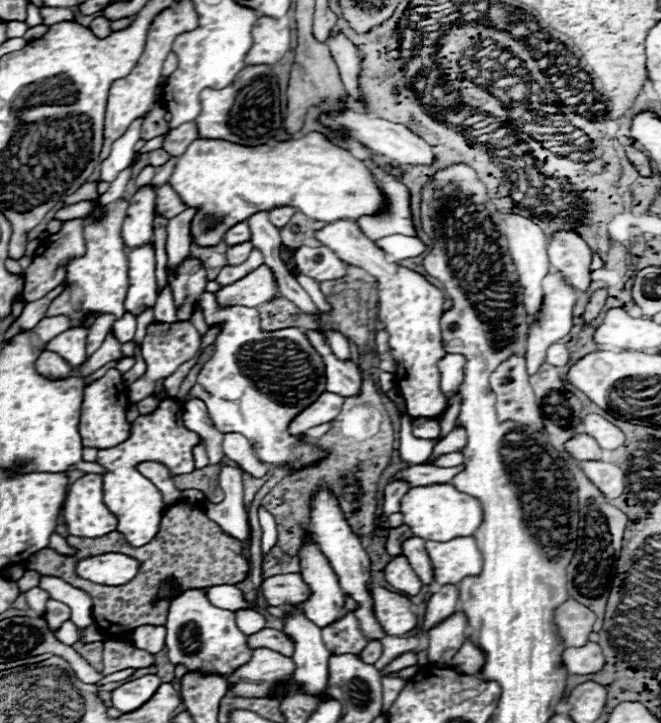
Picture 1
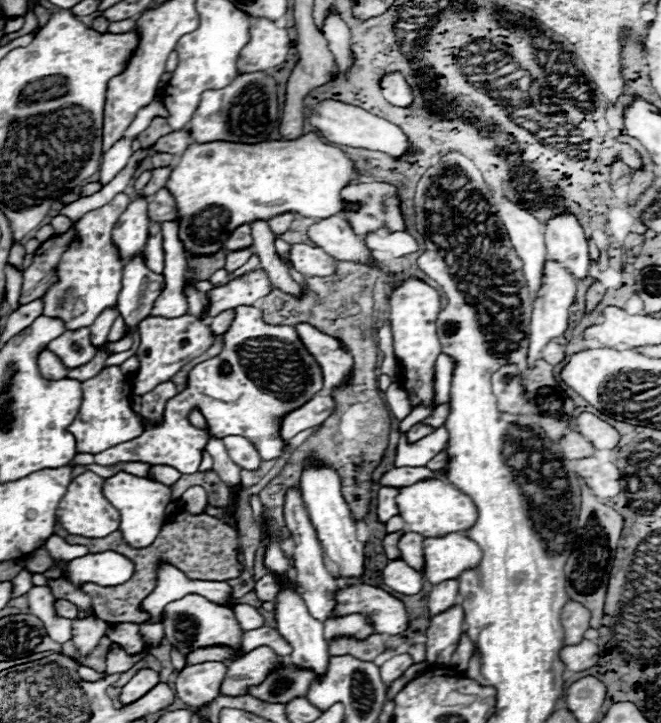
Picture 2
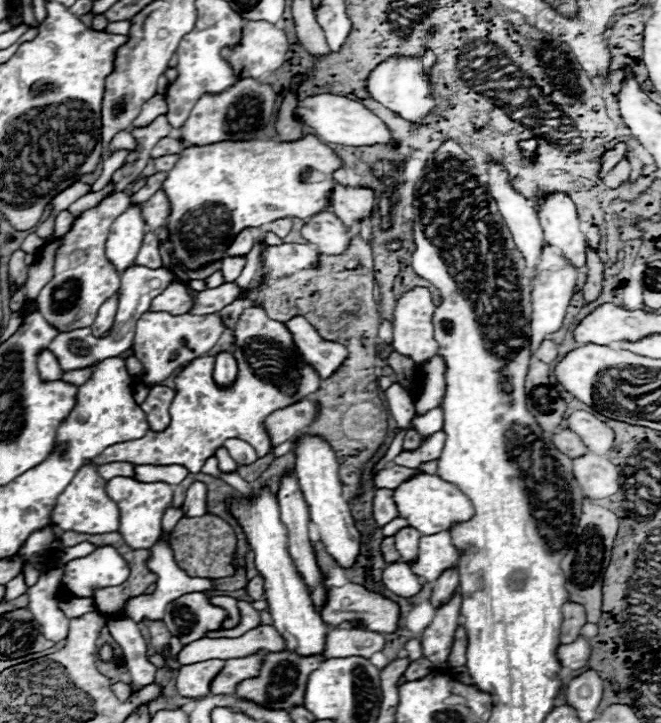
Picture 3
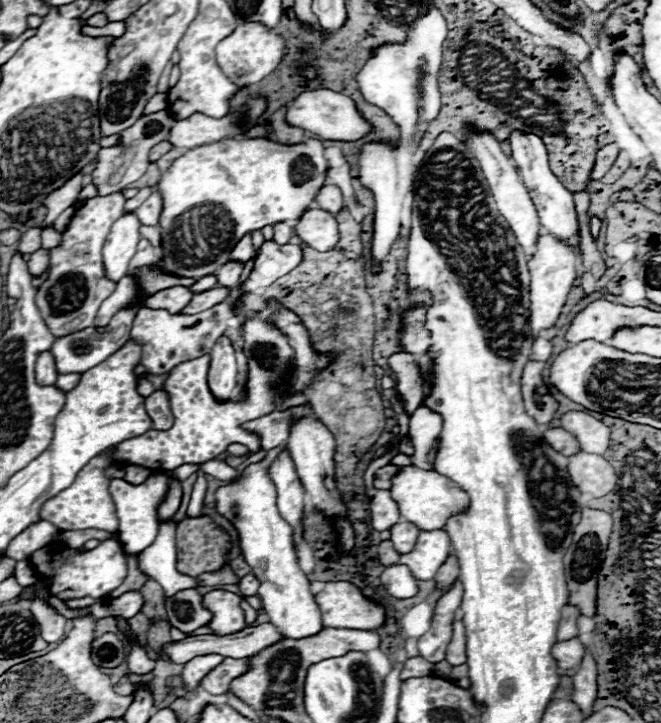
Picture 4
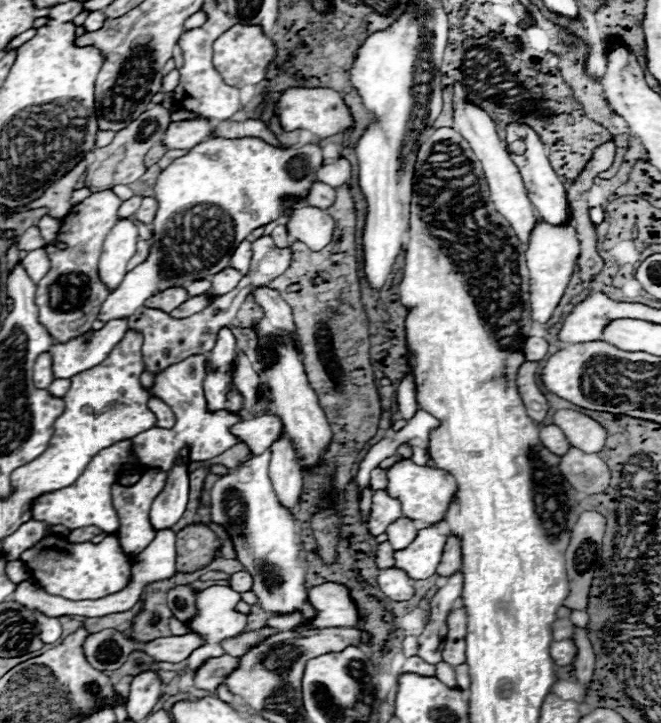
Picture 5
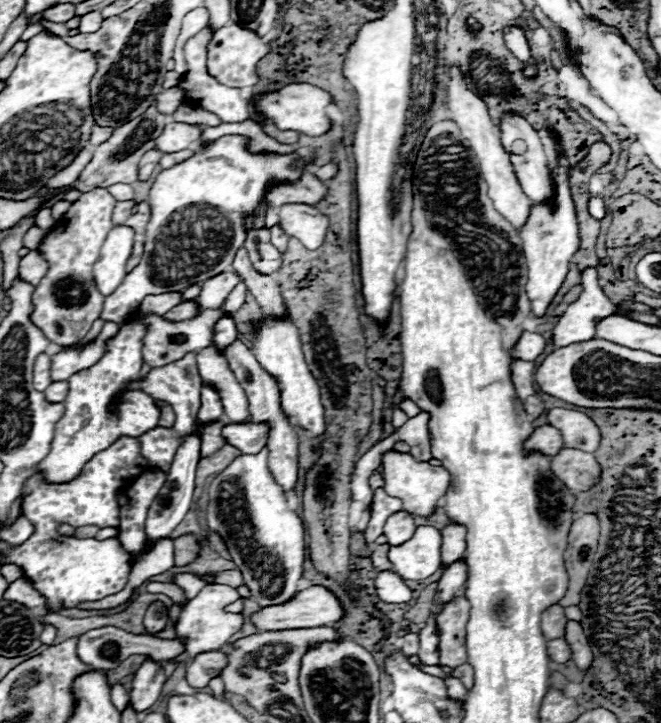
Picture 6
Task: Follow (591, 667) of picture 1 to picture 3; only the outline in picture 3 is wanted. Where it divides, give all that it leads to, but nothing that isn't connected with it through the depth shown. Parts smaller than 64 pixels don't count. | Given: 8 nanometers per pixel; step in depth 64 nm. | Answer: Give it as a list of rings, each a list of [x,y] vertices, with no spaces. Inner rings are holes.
[[[578,638],[578,640],[574,640],[574,644],[560,644],[556,656],[564,668],[578,670],[578,668],[588,664],[590,646],[584,638]]]

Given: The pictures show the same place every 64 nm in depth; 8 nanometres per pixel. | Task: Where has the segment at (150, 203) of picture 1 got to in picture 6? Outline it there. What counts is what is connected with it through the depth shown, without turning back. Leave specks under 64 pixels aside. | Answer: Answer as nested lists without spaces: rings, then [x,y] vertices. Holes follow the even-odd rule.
[[[114,226],[108,232],[100,258],[94,264],[94,282],[102,296],[110,296],[126,276],[126,262],[134,244],[134,232],[128,226]]]

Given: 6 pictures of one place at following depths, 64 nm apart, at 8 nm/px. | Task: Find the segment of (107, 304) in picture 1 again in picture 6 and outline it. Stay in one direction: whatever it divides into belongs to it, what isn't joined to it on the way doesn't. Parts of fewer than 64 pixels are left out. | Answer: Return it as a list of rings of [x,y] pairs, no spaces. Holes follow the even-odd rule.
[[[106,188],[82,192],[38,246],[38,252],[48,262],[48,272],[32,292],[34,310],[30,320],[44,332],[50,342],[58,346],[78,344],[92,328],[92,322],[102,314],[104,296],[96,290],[92,266],[98,260],[102,244],[112,228],[114,204],[116,200]],[[76,324],[82,326],[78,328]]]

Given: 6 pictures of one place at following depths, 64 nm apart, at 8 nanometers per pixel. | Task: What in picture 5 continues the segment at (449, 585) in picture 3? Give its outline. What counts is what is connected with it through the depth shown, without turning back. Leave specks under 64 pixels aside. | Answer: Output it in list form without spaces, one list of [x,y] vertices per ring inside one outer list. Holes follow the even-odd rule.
[[[450,534],[446,540],[446,548],[442,552],[442,564],[438,566],[440,576],[450,576],[462,566],[462,548],[460,548],[460,538]]]

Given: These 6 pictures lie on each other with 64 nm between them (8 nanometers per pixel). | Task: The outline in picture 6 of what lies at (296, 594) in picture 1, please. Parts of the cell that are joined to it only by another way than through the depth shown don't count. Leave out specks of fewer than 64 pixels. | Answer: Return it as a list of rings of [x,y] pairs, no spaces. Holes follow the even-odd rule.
[[[222,570],[222,572],[216,572],[214,582],[222,582],[222,584],[230,584],[230,586],[240,586],[242,584],[242,574],[238,570]]]

